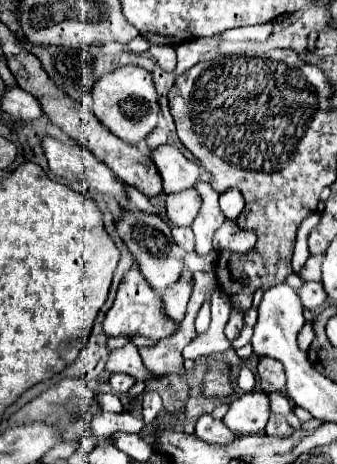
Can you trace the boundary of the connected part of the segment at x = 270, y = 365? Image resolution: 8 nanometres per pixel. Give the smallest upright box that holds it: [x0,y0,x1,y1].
[256,357,286,393]

